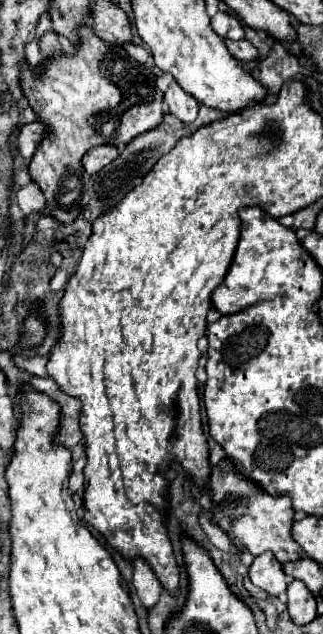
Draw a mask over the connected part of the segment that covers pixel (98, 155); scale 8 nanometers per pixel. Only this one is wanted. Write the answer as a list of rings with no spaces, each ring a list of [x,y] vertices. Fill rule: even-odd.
[[[96,146],[92,150],[88,150],[82,158],[82,166],[88,174],[96,174],[100,172],[106,164],[110,164],[114,158],[118,156],[118,148],[116,146]]]

